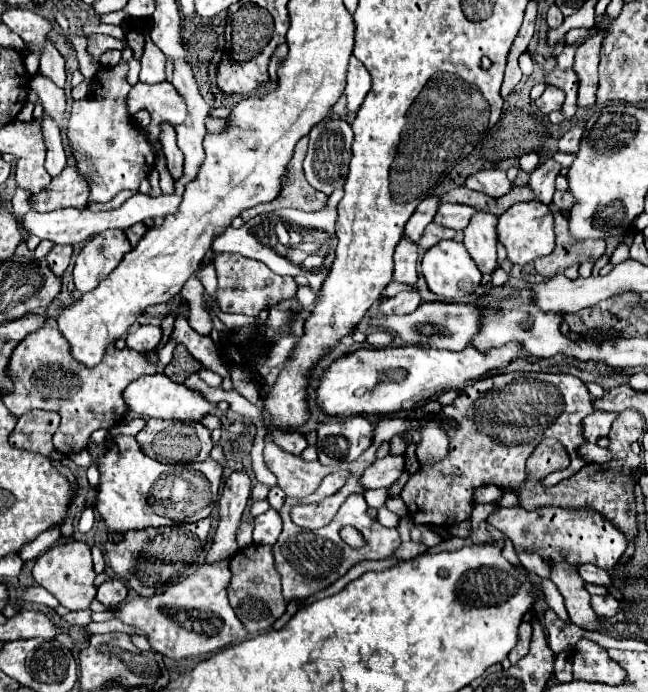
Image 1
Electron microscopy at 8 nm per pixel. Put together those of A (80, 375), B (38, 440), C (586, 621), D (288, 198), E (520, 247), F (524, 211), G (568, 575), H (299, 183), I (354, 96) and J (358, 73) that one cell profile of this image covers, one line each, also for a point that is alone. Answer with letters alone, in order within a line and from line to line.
A
B
C G
D H
E F
I J

